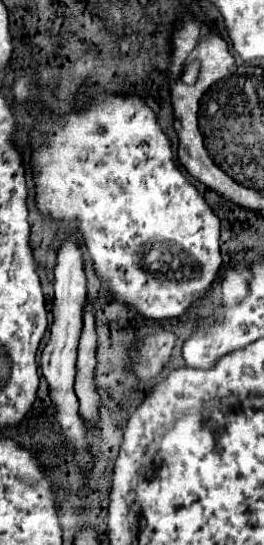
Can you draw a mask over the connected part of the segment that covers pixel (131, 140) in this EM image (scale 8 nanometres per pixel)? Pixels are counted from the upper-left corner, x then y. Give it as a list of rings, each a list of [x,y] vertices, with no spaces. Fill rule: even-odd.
[[[99,96],[91,108],[85,108],[83,112],[77,112],[77,114],[69,114],[65,120],[51,120],[47,116],[41,116],[39,126],[31,132],[31,144],[33,144],[31,164],[33,164],[33,174],[35,174],[39,210],[43,214],[49,214],[55,222],[61,220],[69,228],[75,228],[75,232],[79,232],[83,236],[85,250],[93,256],[99,278],[103,278],[103,282],[113,292],[113,298],[117,302],[131,306],[135,312],[139,312],[145,318],[165,320],[165,318],[175,318],[175,316],[185,314],[193,302],[197,302],[199,298],[203,298],[203,294],[207,294],[211,290],[211,286],[217,278],[217,272],[221,268],[221,254],[219,254],[219,240],[217,240],[219,238],[219,218],[211,212],[211,208],[207,206],[203,196],[195,190],[195,186],[177,170],[175,162],[171,160],[171,142],[163,134],[153,110],[141,98]],[[145,242],[149,242],[149,246],[153,246],[155,242],[165,244],[165,246],[157,246],[157,250],[153,250],[153,266],[151,264],[147,266],[143,260]]]

